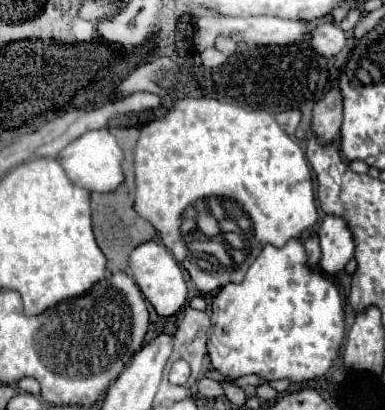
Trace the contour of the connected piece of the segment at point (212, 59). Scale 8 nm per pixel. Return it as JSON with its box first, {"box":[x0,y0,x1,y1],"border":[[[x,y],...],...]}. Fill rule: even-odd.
{"box":[200,48,226,68],"border":[[[208,48],[208,50],[200,52],[200,58],[202,58],[202,64],[208,68],[214,68],[214,66],[220,66],[226,62],[226,56],[222,56],[216,48]]]}

